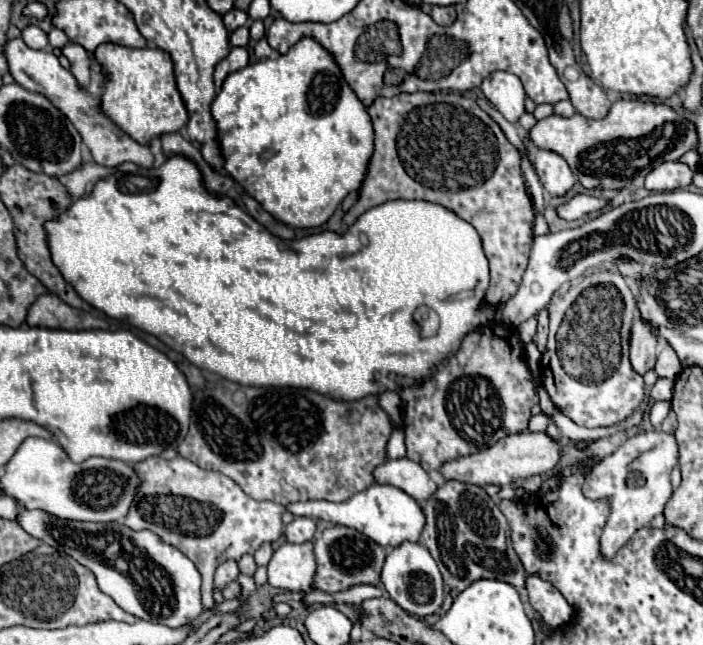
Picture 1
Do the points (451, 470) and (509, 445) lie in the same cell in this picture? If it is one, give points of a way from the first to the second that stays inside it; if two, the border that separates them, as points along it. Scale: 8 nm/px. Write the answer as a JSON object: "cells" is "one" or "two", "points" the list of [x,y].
{"cells":"one","points":[[503,454]]}

